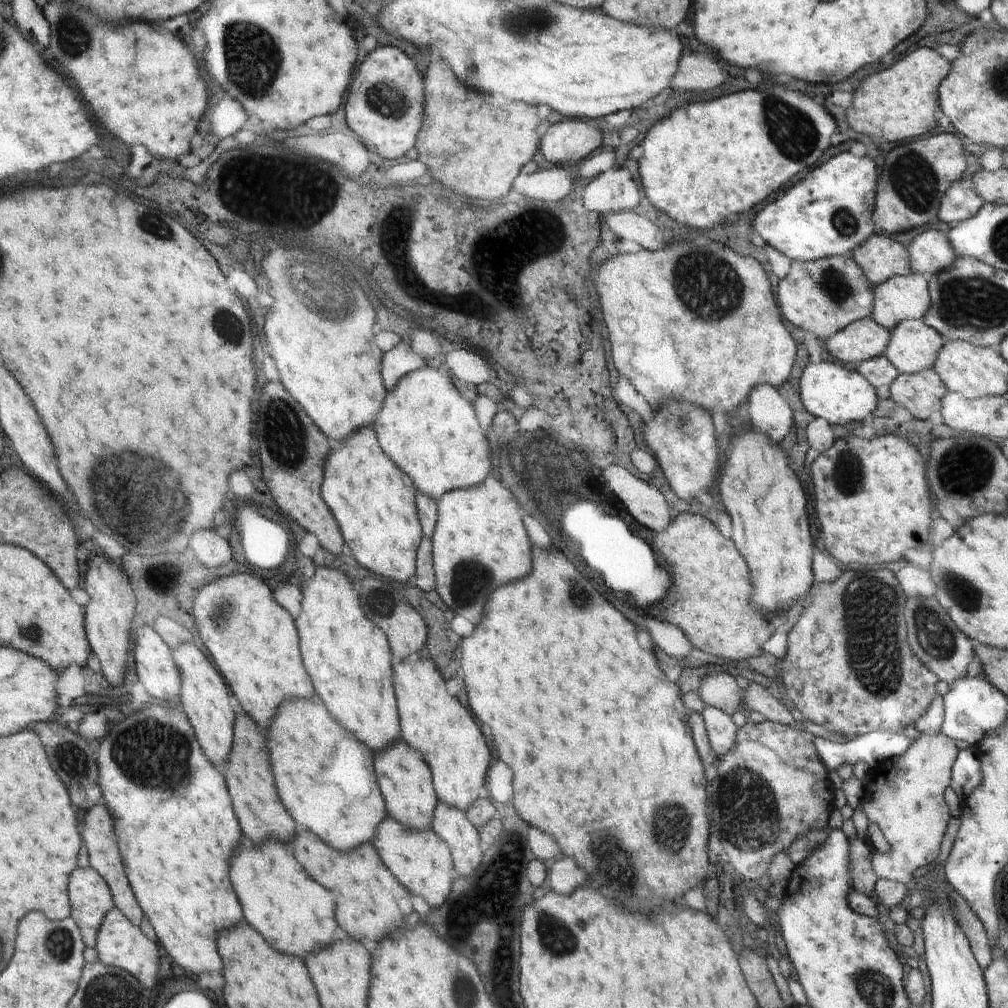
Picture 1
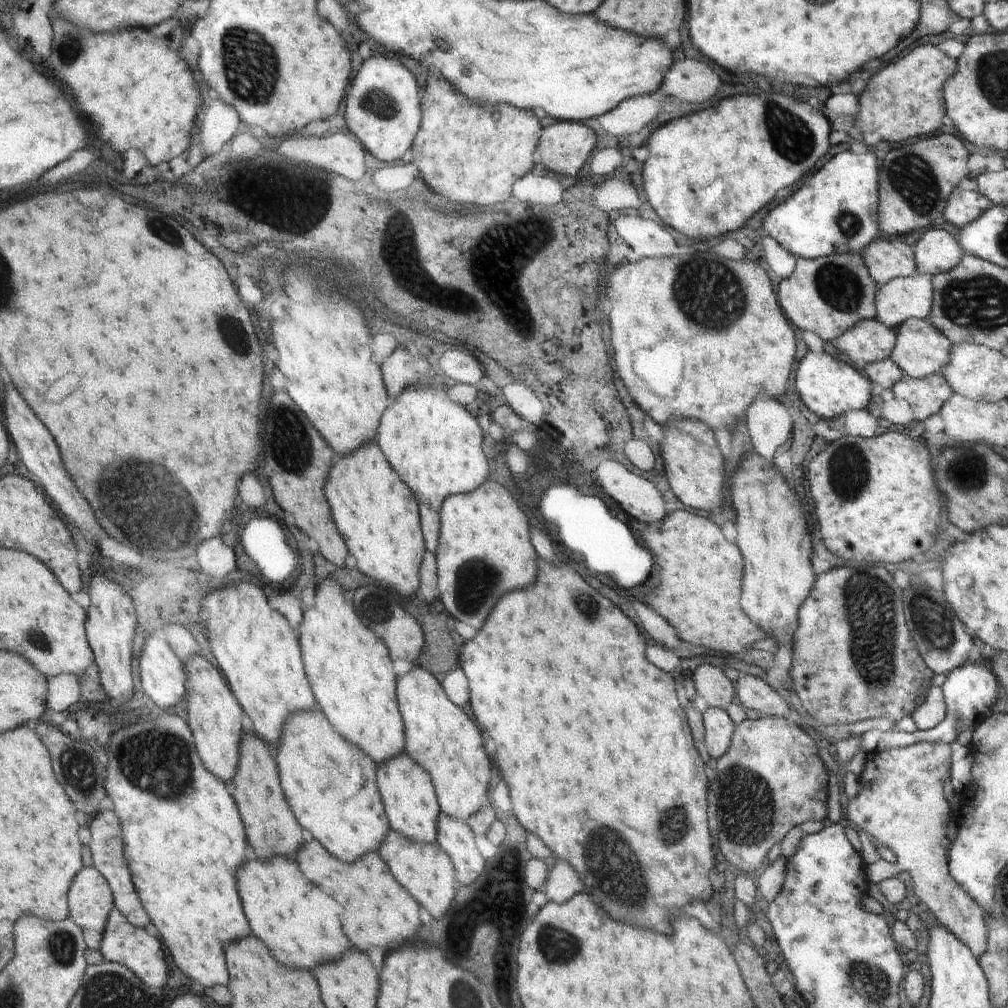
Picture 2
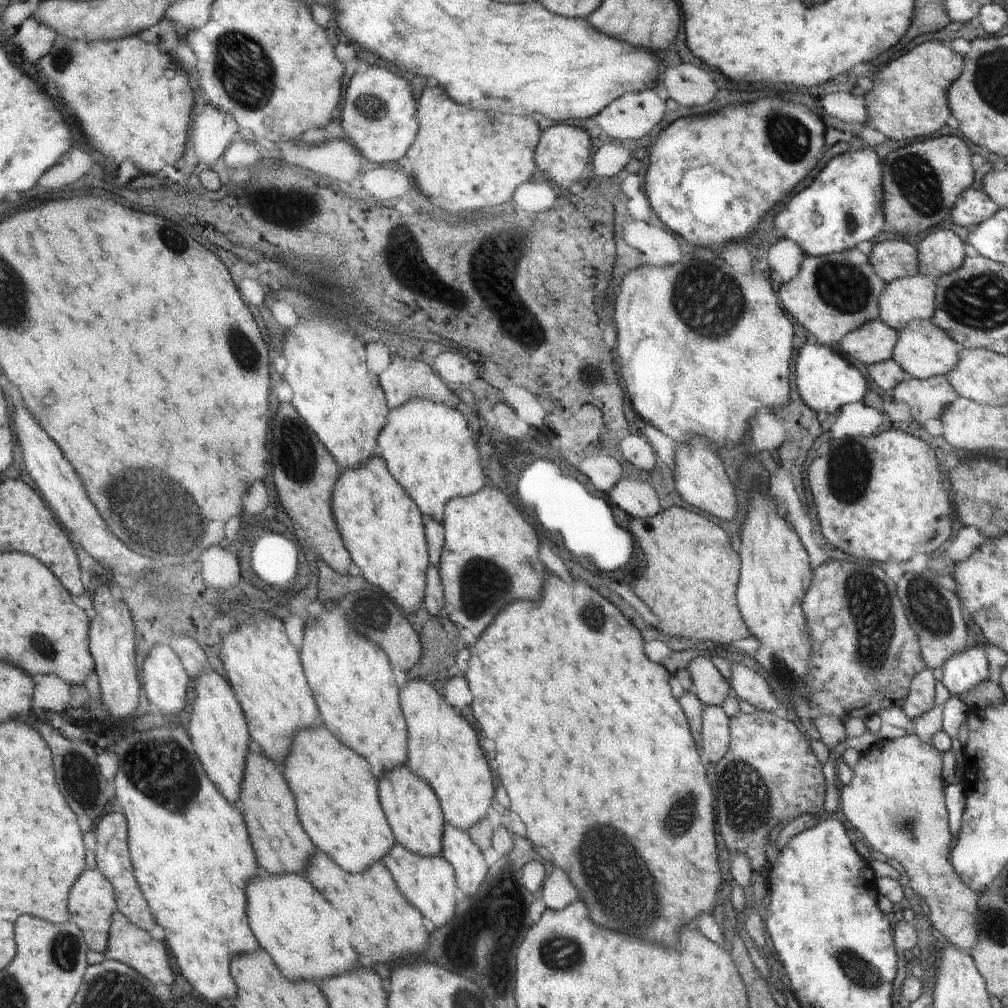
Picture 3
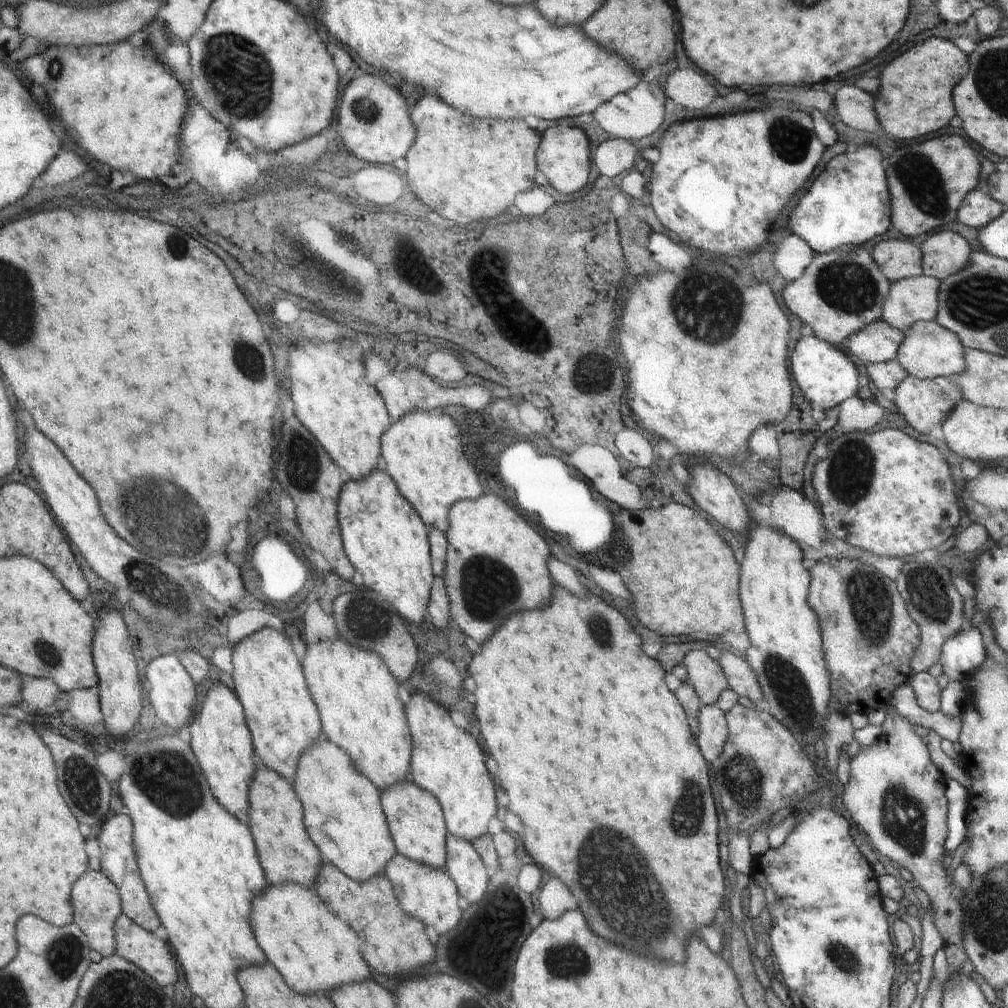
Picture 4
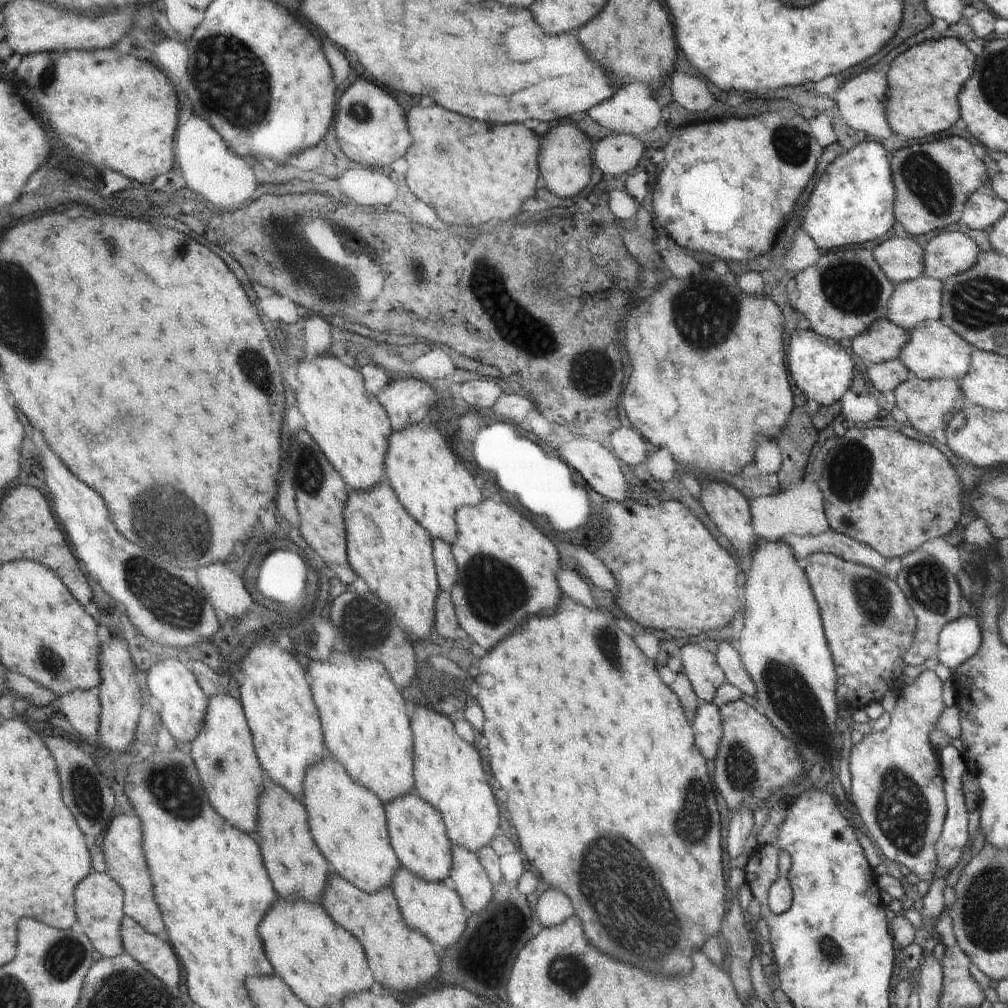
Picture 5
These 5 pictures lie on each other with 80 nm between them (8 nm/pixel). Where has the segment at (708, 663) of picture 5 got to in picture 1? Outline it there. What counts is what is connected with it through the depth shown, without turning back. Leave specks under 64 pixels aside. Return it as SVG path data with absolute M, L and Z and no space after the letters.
M720 674L719 676L709 676L702 680L698 694L706 705L717 708L732 716L736 711L743 710L743 691L738 687L736 679L729 674Z

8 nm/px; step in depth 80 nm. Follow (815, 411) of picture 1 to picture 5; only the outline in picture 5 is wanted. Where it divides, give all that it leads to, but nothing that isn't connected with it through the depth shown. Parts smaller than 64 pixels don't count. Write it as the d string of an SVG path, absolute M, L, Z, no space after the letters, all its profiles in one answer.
M797 329L791 334L788 344L789 369L793 374L795 383L807 398L816 400L818 404L830 406L842 398L844 392L848 392L850 382L854 378L854 362L838 341L815 333L812 329L806 331Z

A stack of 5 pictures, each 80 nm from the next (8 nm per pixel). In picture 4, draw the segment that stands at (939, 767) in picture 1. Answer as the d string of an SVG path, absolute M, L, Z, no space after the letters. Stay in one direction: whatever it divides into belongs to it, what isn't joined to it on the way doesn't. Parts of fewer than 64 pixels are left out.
M904 717L894 719L894 734L881 737L871 747L860 747L858 754L850 761L850 780L845 784L841 798L841 808L855 822L858 830L863 833L868 843L880 854L888 856L890 860L904 866L909 870L915 884L922 888L933 907L933 923L944 940L947 964L950 977L947 981L953 981L956 975L964 973L964 954L962 954L965 941L965 924L962 908L963 894L960 892L944 892L952 886L952 877L942 866L944 858L944 843L948 834L946 830L946 778L940 772L938 780L938 768L932 762L931 754L925 742L920 736L916 736L910 730L910 724Z

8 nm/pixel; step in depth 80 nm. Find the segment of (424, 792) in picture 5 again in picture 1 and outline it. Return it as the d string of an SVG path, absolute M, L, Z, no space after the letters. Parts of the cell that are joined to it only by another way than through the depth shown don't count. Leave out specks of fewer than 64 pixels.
M420 656L399 661L394 669L402 740L421 752L432 773L437 798L464 812L480 794L490 768L490 750L470 712L446 692L446 684L432 664Z

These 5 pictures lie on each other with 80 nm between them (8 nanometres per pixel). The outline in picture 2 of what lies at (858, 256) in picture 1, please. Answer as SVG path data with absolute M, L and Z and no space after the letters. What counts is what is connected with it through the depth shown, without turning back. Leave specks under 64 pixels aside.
M877 237L860 255L878 286L894 277L911 277L916 272L915 252L904 242Z

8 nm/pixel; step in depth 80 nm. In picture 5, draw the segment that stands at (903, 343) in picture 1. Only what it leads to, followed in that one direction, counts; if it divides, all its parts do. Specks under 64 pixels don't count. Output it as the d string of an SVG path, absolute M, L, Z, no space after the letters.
M938 319L924 321L909 331L909 342L897 359L906 366L910 374L919 379L954 379L959 382L972 369L973 350L974 347L965 338Z

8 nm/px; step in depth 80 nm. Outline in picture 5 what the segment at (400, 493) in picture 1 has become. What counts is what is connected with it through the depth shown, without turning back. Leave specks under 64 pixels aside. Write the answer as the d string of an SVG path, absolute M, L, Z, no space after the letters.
M386 478L382 479L373 489L365 491L349 490L350 502L346 507L346 538L350 538L350 566L358 570L358 576L366 580L372 594L376 594L382 602L394 608L395 615L401 620L402 628L410 630L418 639L428 638L434 620L435 600L440 590L437 578L436 559L433 557L433 539L409 512L398 494L390 486Z

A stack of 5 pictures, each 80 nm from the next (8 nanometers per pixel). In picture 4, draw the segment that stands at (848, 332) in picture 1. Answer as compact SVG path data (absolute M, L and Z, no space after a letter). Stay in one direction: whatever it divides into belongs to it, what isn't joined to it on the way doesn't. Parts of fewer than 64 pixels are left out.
M878 320L854 333L849 340L847 352L854 354L854 358L858 358L860 362L865 365L887 363L897 357L904 332L884 320Z

